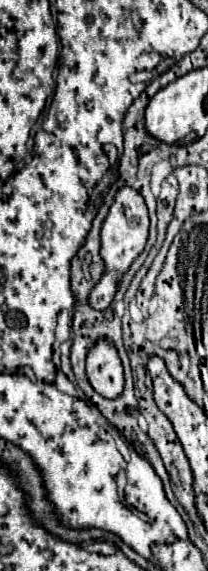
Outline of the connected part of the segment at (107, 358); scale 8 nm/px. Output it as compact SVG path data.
M98 340L86 358L86 372L92 388L104 398L118 398L124 390L124 372L116 348L106 340Z

